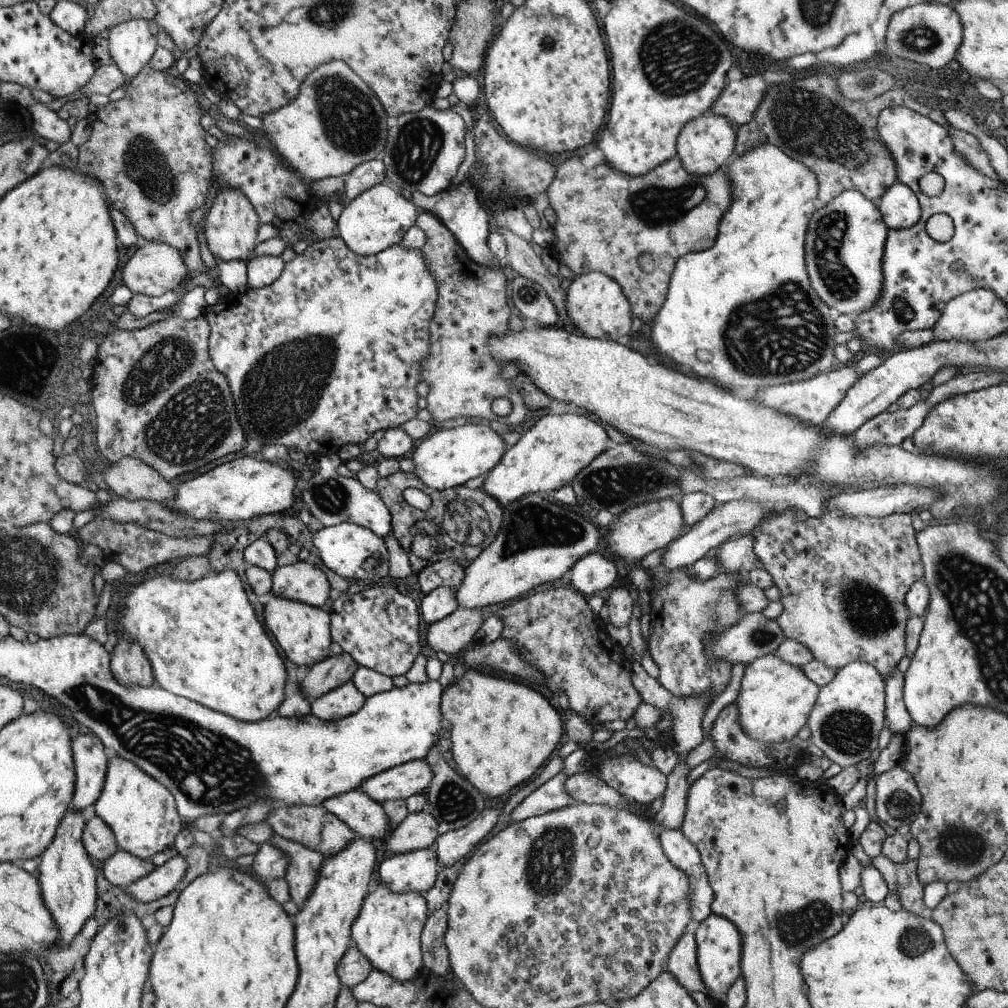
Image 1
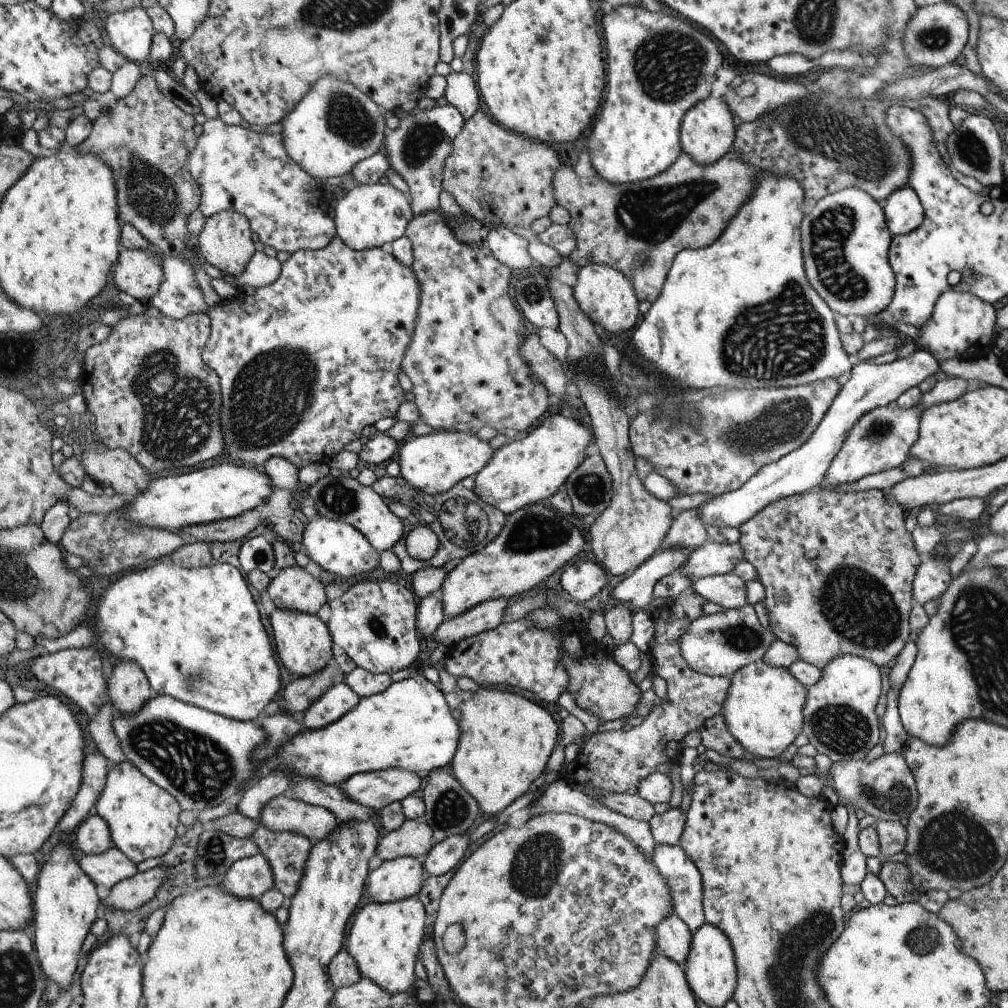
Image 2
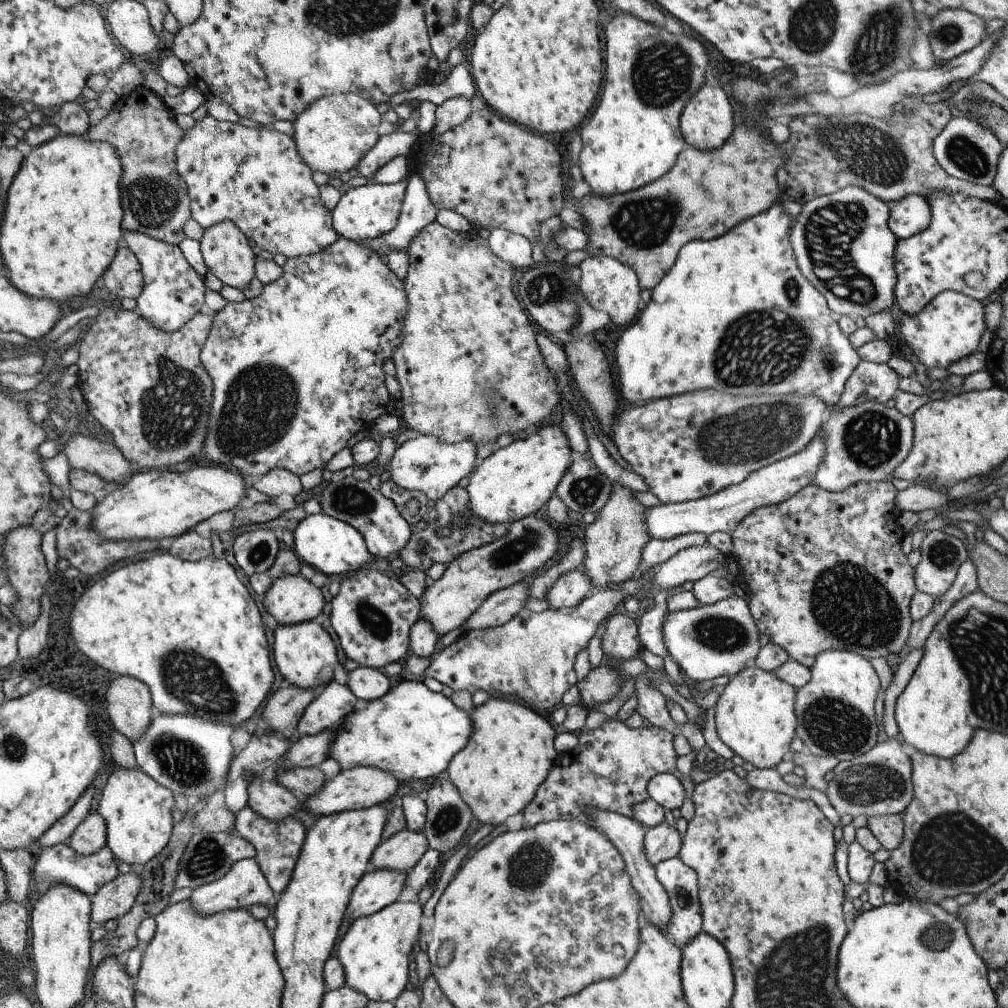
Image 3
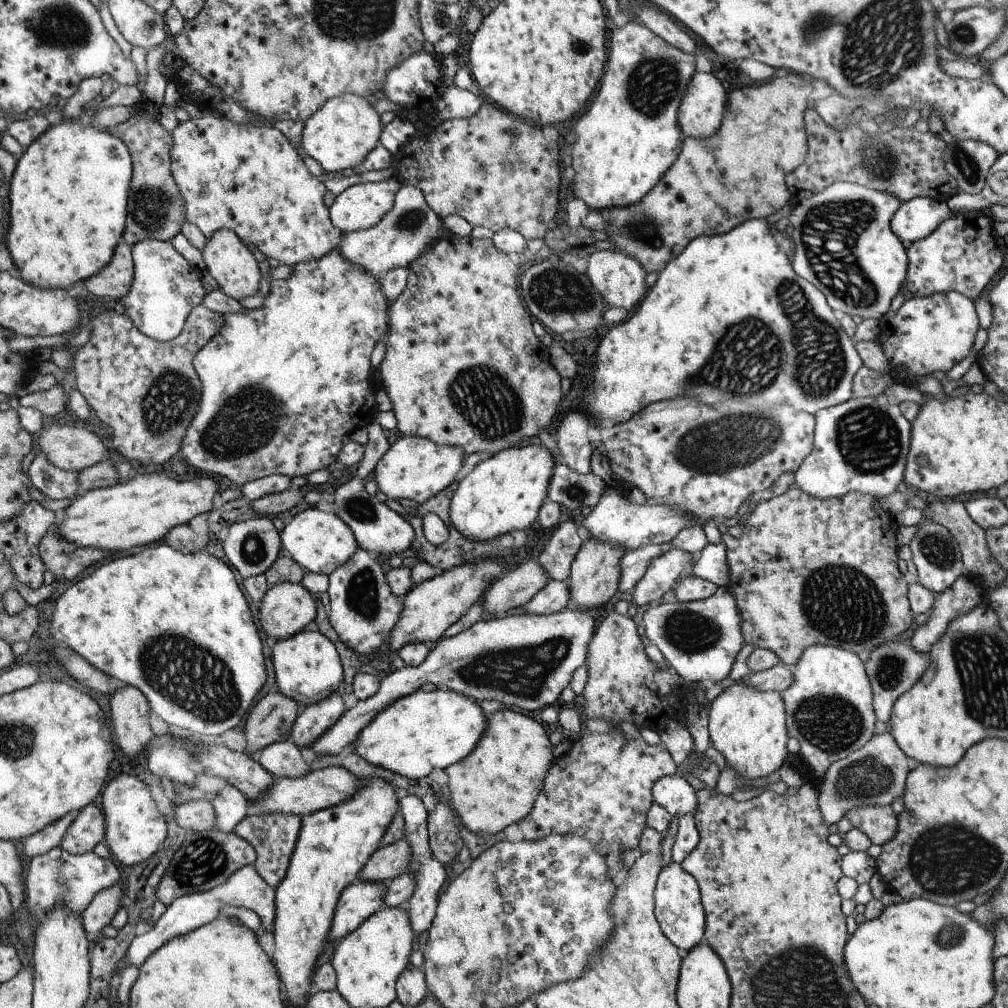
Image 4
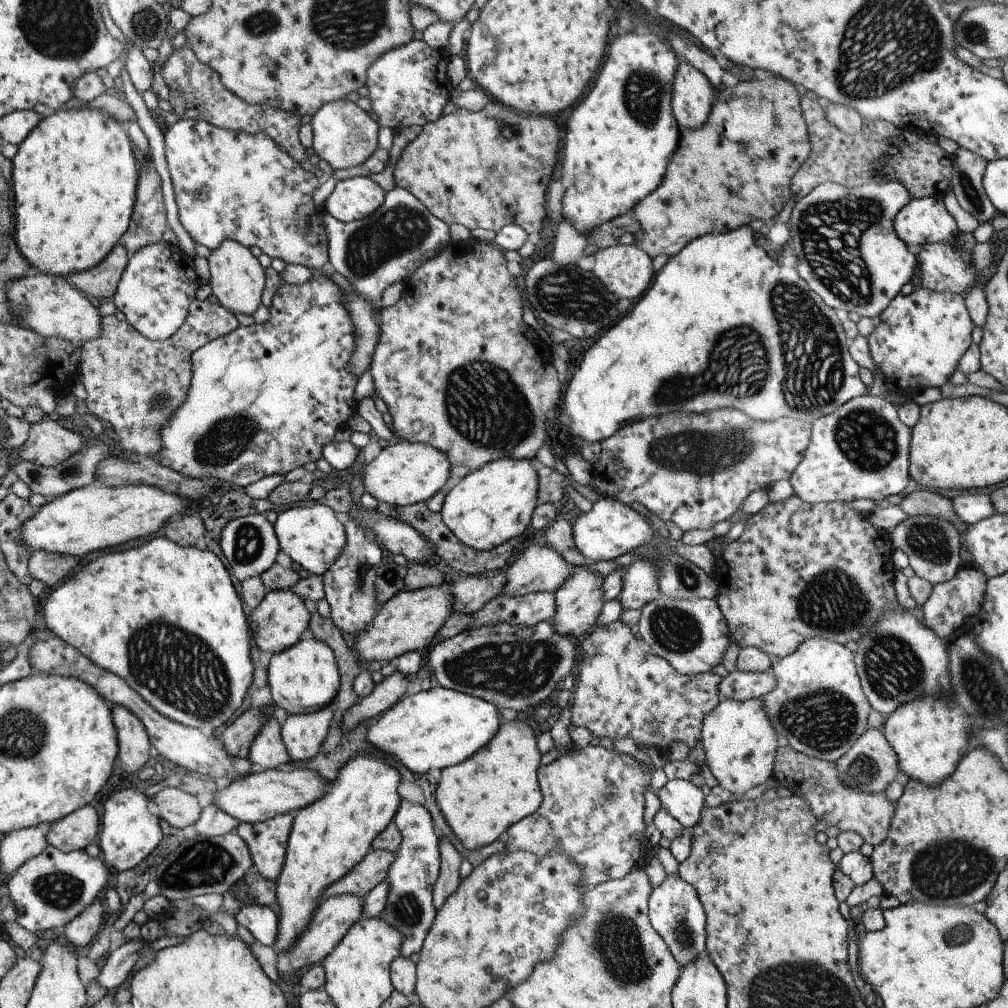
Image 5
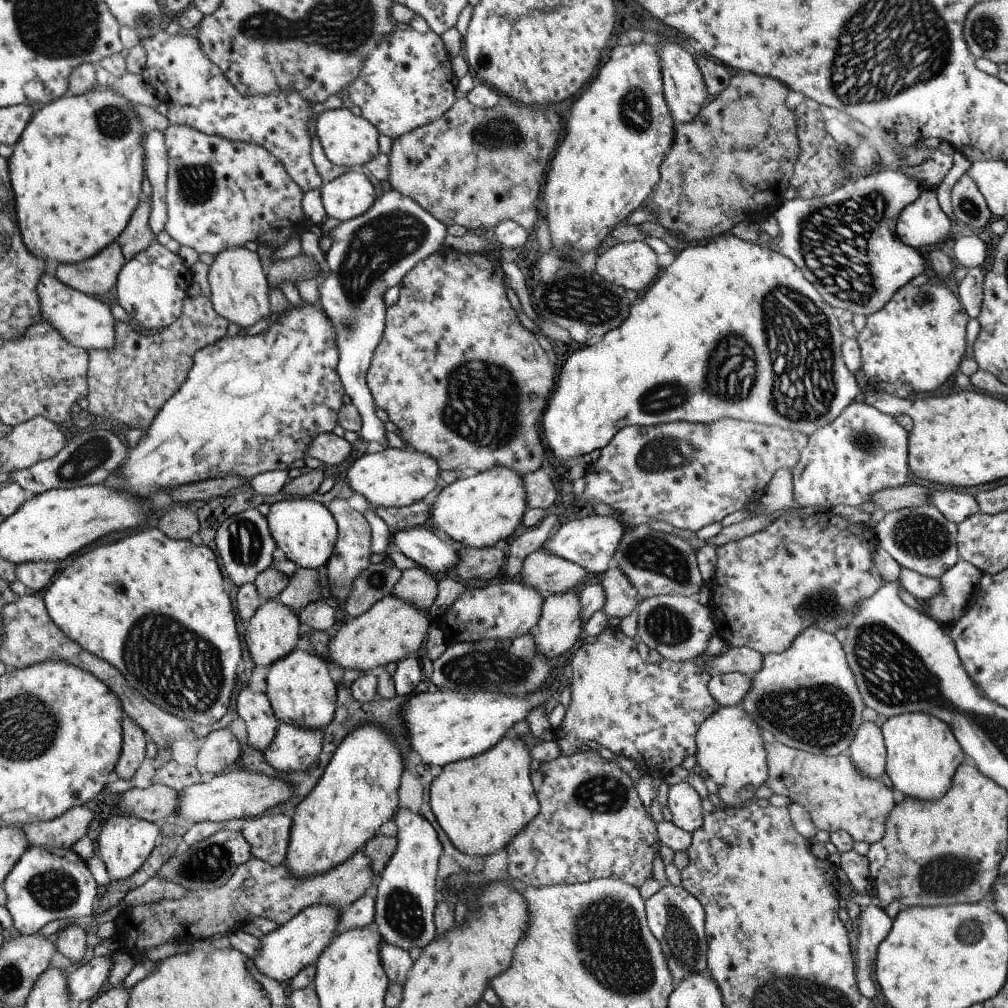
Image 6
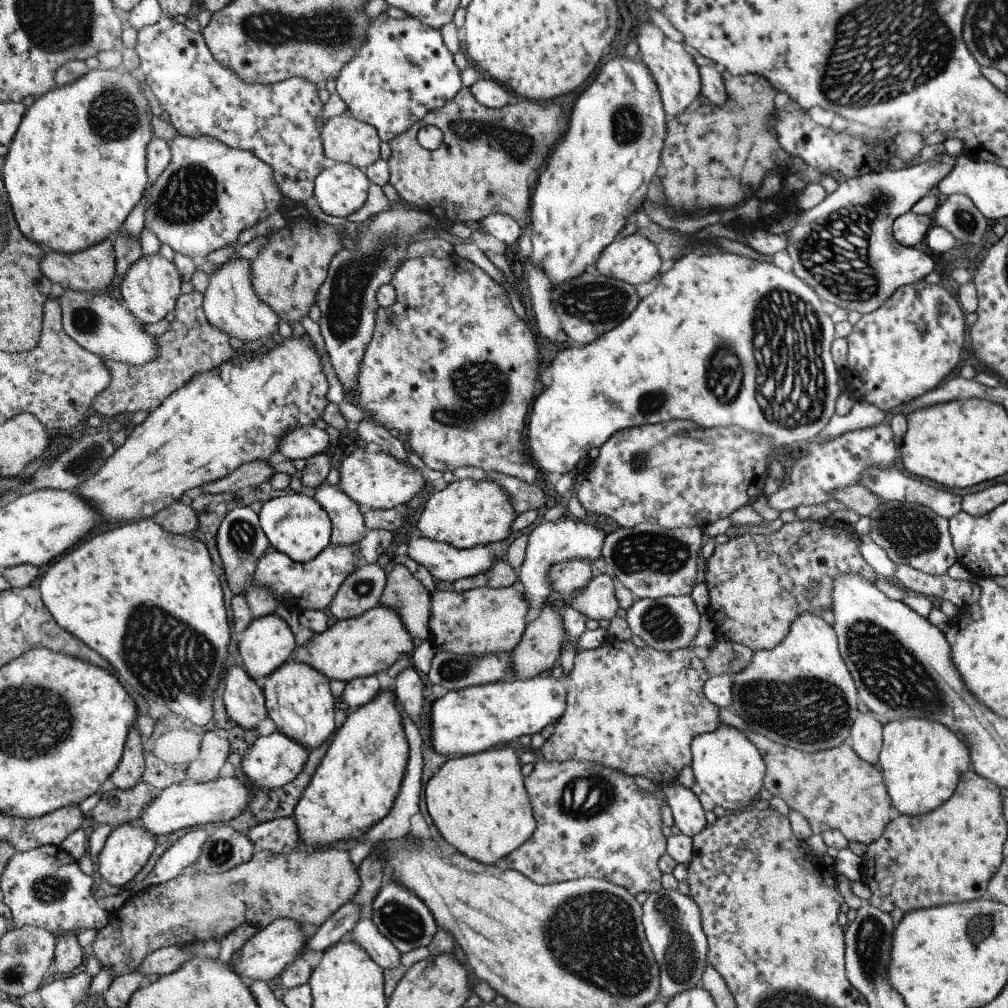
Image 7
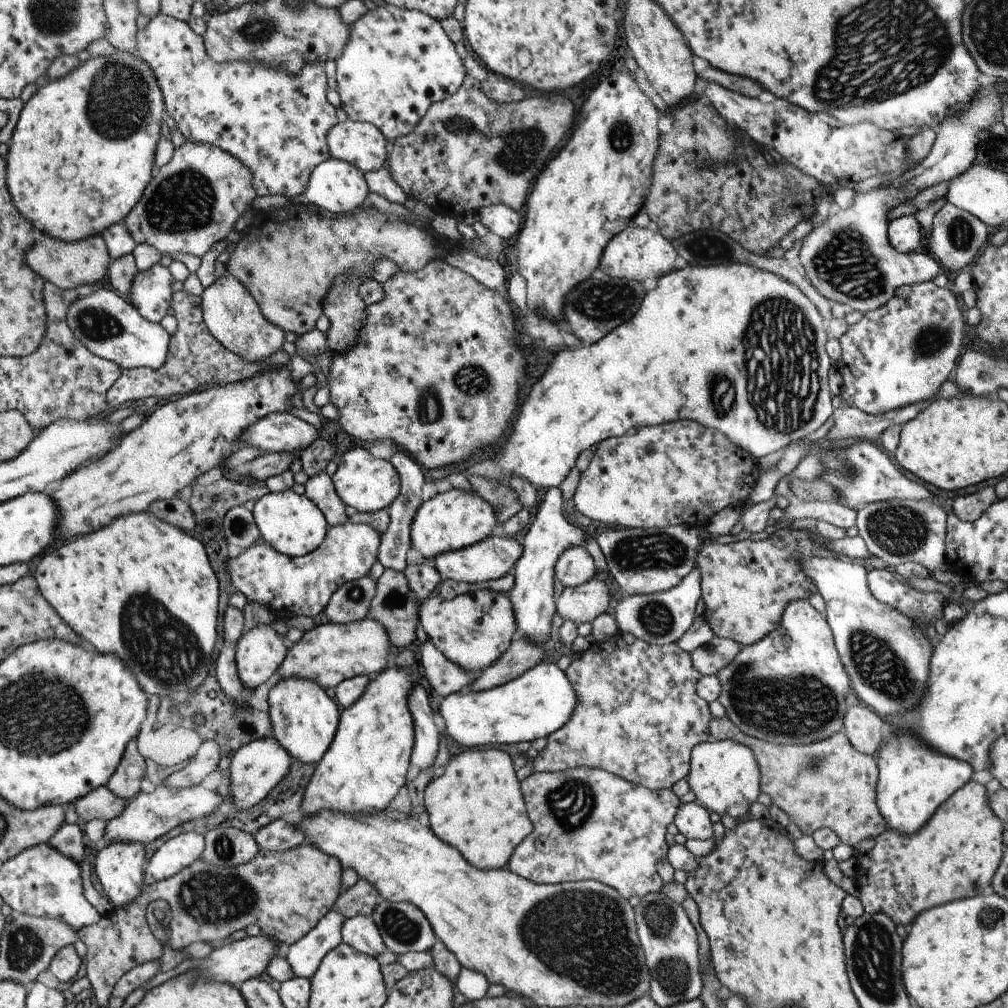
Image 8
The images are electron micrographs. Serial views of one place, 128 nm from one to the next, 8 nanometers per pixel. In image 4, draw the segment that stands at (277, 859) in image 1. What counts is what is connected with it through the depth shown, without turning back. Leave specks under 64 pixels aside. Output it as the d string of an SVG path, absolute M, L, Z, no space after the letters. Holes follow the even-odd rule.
M242 865L236 869L221 885L212 890L182 895L168 903L166 912L155 922L155 926L145 934L135 936L128 947L126 956L119 963L115 975L119 975L125 964L139 967L153 953L156 952L167 940L192 932L219 916L220 908L224 906L240 906L250 908L261 918L261 926L272 932L275 921L275 890L256 872L254 865Z

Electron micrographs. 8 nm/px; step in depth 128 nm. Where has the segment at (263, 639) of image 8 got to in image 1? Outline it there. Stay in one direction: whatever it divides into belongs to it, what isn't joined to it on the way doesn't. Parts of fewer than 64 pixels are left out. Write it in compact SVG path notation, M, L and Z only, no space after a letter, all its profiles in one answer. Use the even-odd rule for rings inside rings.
M300 559L295 564L277 567L273 574L272 592L321 608L330 596L330 584L320 568Z

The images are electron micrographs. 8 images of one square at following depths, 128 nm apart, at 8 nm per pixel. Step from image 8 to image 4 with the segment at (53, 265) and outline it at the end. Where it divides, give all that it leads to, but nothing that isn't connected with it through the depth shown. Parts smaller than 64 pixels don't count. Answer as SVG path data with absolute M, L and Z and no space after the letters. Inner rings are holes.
M123 240L122 244L118 245L117 253L113 254L113 260L100 273L84 282L87 289L96 296L119 300L129 294L134 280L132 246Z

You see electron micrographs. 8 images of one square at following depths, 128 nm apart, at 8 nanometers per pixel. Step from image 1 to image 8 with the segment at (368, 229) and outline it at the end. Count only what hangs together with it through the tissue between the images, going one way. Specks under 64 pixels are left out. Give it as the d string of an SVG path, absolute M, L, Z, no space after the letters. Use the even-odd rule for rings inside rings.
M333 156L328 161L322 163L309 181L309 186L304 194L298 196L296 201L309 205L314 203L316 206L332 212L332 214L342 214L353 212L367 204L369 196L369 183L365 178L365 173L353 163L335 159Z

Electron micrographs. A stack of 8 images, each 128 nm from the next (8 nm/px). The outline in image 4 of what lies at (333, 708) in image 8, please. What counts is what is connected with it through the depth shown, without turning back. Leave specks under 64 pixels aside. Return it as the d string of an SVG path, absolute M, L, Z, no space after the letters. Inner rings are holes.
M301 630L290 638L278 639L273 647L273 665L279 691L300 705L313 705L337 692L343 679L343 666L334 643L320 631Z

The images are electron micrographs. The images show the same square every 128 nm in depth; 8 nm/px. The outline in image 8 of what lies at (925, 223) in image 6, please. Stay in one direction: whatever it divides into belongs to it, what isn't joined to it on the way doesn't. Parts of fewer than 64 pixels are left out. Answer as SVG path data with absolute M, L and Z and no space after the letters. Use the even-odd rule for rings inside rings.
M915 215L896 217L889 222L888 238L890 244L901 253L918 250L922 242L923 228Z

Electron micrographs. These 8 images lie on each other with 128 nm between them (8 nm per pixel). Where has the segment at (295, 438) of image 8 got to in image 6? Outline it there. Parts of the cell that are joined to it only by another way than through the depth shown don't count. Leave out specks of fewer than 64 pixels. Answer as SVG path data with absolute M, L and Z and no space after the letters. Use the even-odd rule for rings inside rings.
M321 434L309 447L305 456L310 456L324 462L326 466L336 466L350 456L352 446L344 437L334 434Z

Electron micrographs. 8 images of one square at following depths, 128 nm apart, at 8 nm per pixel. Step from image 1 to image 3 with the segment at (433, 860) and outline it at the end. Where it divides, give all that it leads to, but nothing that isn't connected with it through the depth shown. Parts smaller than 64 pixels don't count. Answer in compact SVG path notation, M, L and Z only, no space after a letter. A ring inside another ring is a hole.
M375 869L362 877L351 895L349 914L354 919L365 917L392 904L405 887L408 872Z

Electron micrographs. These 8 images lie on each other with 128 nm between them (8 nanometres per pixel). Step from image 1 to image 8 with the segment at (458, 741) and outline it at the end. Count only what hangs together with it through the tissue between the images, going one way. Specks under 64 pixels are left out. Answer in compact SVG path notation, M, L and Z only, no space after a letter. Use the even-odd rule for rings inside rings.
M466 749L451 757L444 774L431 780L424 789L426 823L442 842L458 848L476 868L502 868L514 849L533 831L516 771L505 751Z

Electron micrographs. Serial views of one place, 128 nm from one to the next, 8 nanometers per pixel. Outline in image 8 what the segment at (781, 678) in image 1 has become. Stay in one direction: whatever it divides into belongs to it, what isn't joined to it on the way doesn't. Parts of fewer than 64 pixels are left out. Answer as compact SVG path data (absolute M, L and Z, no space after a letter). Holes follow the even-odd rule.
M710 739L693 746L690 762L691 769L686 779L700 804L721 817L728 814L742 820L748 816L750 806L758 800L761 792L759 764L749 746L732 739Z

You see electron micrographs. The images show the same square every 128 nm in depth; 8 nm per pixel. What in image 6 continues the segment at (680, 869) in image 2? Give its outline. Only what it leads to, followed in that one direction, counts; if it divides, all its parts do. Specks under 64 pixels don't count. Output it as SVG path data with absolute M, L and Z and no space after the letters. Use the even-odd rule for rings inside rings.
M663 886L645 900L647 923L660 942L667 966L674 981L689 977L707 968L707 936L705 935L705 910L702 903L684 887Z

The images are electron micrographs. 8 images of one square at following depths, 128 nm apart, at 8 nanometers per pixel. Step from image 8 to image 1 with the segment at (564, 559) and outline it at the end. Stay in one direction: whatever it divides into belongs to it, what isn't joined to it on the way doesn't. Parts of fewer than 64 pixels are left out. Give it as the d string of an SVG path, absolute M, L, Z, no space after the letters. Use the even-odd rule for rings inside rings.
M458 608L450 616L428 626L426 640L435 652L445 652L453 659L474 642L474 634L482 626L478 609Z

